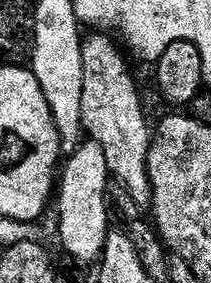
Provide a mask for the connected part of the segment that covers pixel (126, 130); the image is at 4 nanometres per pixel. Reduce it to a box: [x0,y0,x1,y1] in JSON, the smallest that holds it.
[81,31,153,207]

